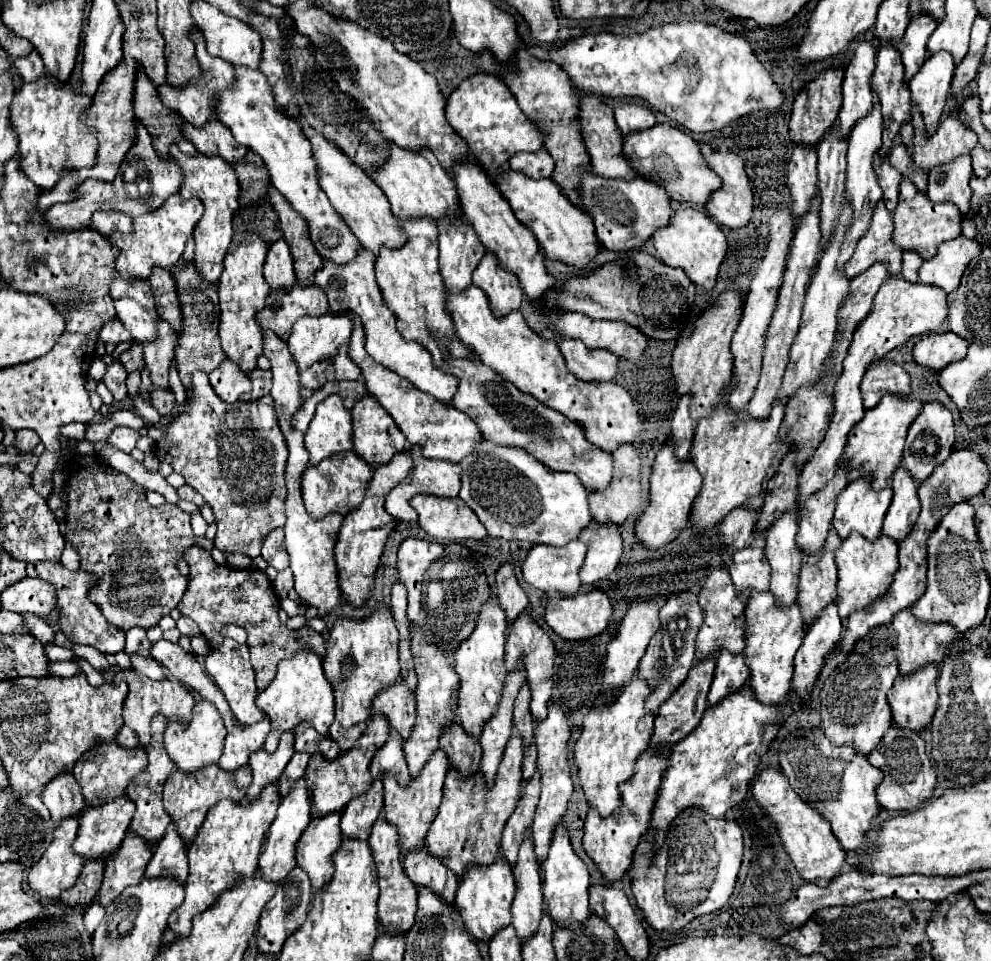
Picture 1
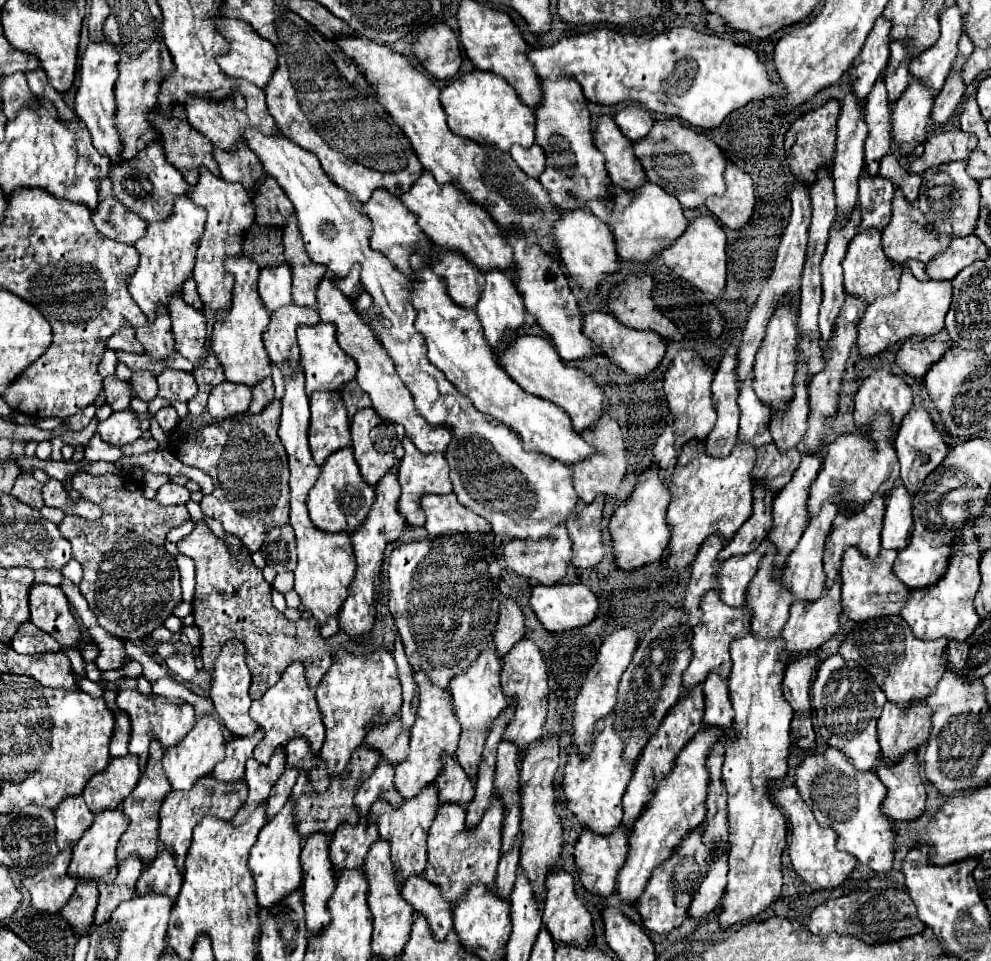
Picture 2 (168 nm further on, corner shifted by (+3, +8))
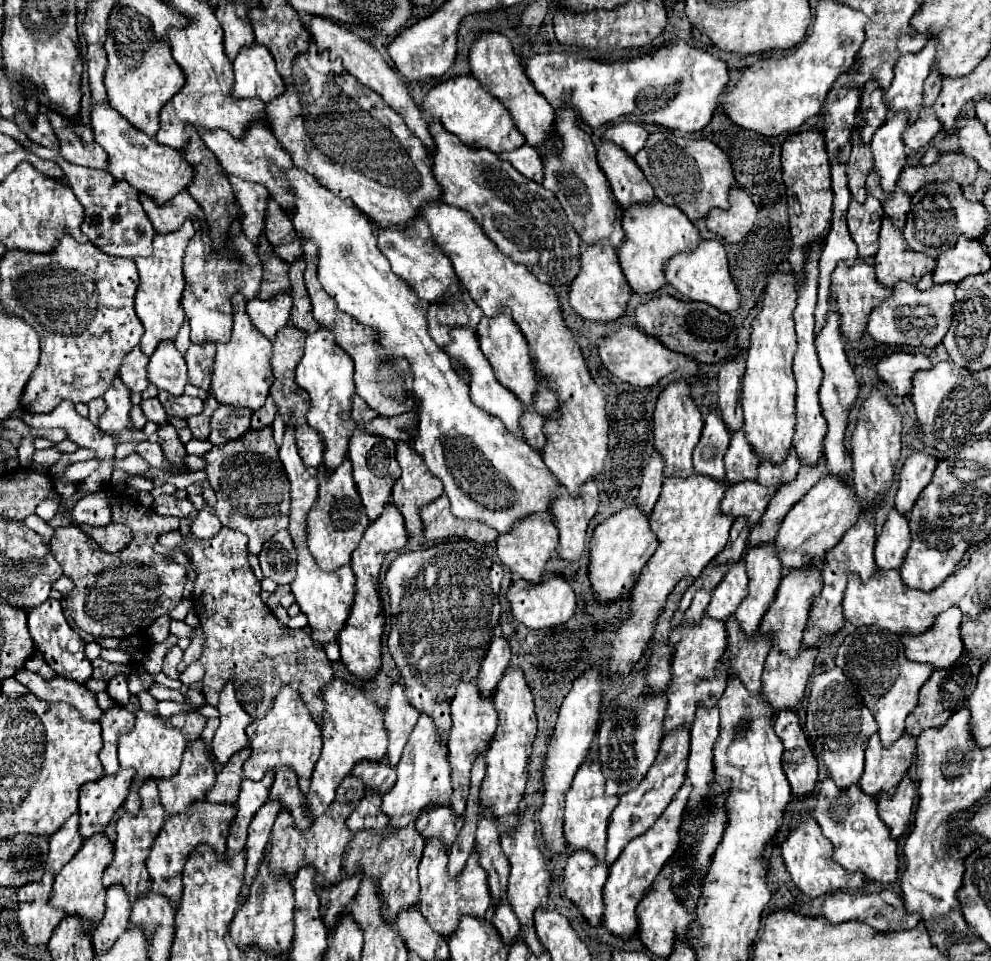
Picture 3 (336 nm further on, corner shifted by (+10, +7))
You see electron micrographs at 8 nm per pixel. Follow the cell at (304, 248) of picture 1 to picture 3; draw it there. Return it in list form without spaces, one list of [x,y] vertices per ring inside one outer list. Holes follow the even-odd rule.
[[[298,260],[290,266],[290,282],[292,282],[292,298],[294,298],[294,306],[292,306],[292,324],[298,326],[298,330],[312,334],[314,330],[318,330],[318,322],[312,318],[312,304],[302,280],[304,274],[304,260]]]

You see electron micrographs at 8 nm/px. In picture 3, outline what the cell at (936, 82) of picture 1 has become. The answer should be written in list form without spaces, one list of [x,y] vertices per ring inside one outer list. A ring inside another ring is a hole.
[[[894,114],[872,136],[872,156],[874,156],[872,172],[880,176],[880,186],[888,194],[896,190],[896,180],[906,166],[906,146],[902,142],[902,132],[906,128],[908,116]]]

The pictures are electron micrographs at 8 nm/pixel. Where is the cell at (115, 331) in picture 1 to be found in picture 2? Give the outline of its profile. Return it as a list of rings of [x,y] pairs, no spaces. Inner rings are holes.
[[[131,327],[119,329],[113,337],[107,341],[109,349],[123,349],[123,351],[133,351],[133,353],[143,353],[141,343],[135,339],[135,331]]]

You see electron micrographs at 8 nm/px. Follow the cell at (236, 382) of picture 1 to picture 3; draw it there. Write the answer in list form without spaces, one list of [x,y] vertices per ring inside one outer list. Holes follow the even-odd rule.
[[[218,406],[218,410],[212,416],[210,442],[214,446],[220,446],[242,436],[246,430],[250,430],[250,416],[252,414],[246,408],[236,410],[232,406]]]

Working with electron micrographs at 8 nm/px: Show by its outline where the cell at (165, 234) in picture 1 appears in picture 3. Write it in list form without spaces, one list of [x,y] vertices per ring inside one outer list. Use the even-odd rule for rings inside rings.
[[[186,220],[184,226],[172,234],[156,234],[154,236],[154,254],[150,258],[136,258],[140,288],[136,292],[136,316],[144,326],[144,336],[140,342],[140,350],[150,356],[154,354],[160,342],[174,342],[176,334],[184,322],[184,310],[180,306],[180,296],[184,290],[184,274],[182,260],[190,238],[196,234],[192,220]]]

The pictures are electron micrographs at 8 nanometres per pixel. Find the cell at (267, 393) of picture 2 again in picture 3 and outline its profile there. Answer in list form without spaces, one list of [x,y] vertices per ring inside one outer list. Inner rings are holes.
[[[268,396],[266,404],[252,414],[252,430],[260,430],[262,426],[270,426],[274,422],[274,416],[276,416],[276,404],[274,404],[272,396]]]

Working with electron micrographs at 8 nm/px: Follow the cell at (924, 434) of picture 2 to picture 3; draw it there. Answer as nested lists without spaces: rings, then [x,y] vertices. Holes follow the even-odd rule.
[[[916,452],[906,458],[906,464],[900,472],[900,488],[896,494],[896,510],[902,516],[906,516],[912,510],[916,498],[920,496],[920,490],[928,486],[934,468],[936,468],[936,458],[924,452]]]

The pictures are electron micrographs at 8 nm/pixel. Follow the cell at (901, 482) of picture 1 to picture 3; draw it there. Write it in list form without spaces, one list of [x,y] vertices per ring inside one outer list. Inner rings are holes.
[[[896,510],[890,512],[882,534],[876,540],[876,566],[878,570],[900,570],[910,548],[908,520]]]

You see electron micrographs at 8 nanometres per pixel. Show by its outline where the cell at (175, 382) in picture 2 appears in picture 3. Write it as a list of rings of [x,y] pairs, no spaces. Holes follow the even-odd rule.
[[[160,392],[158,400],[162,402],[164,410],[168,416],[176,416],[176,418],[190,418],[194,414],[202,412],[202,400],[200,398],[192,398],[192,396],[172,396],[168,392]]]

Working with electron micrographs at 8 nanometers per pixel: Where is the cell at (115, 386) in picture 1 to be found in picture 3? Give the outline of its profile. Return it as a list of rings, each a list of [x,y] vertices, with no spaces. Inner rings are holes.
[[[96,398],[94,402],[90,402],[88,404],[88,408],[90,408],[90,422],[94,424],[94,426],[98,426],[98,418],[102,416],[102,412],[106,410],[106,402],[104,402],[104,398]]]

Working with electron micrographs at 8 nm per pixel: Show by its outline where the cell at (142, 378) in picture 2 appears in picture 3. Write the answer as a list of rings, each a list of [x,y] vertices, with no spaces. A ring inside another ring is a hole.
[[[152,398],[152,400],[142,400],[142,410],[146,414],[146,418],[158,426],[162,426],[162,422],[168,422],[168,414],[164,412],[162,404],[158,402],[158,398]]]

